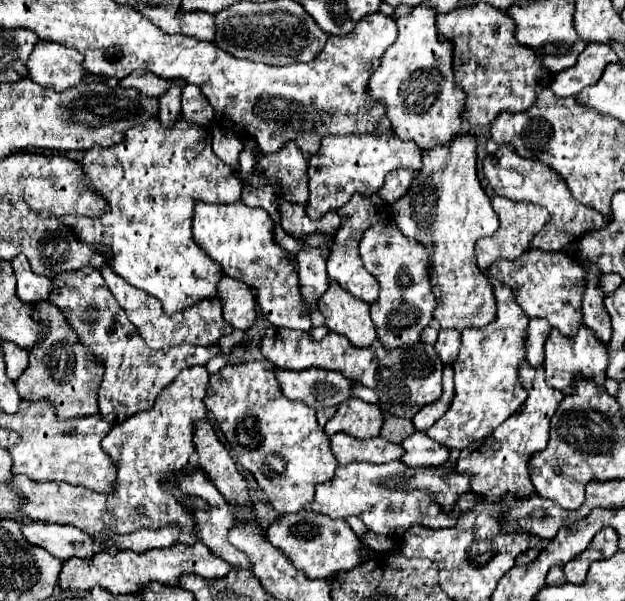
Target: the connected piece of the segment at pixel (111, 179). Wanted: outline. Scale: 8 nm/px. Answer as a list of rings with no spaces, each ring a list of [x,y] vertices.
[[[148,120],[148,124],[144,124],[144,128],[130,128],[130,130],[126,132],[126,136],[124,136],[124,142],[120,142],[120,144],[116,144],[116,146],[112,146],[112,148],[90,148],[90,150],[86,152],[84,160],[82,160],[82,168],[84,168],[84,172],[86,172],[86,184],[88,184],[88,186],[94,186],[96,190],[100,190],[100,194],[102,194],[104,198],[108,198],[108,204],[112,206],[112,210],[110,210],[108,214],[100,216],[100,218],[82,218],[82,216],[80,216],[80,218],[76,218],[76,216],[62,216],[62,218],[60,218],[60,220],[62,220],[64,224],[68,224],[68,226],[76,232],[76,236],[78,236],[80,240],[84,240],[86,244],[106,244],[108,248],[112,248],[112,254],[114,254],[114,258],[112,258],[112,270],[114,270],[118,276],[122,276],[128,284],[132,284],[132,286],[136,286],[136,288],[148,292],[150,296],[158,298],[158,300],[162,302],[164,314],[168,314],[168,316],[170,316],[170,314],[176,314],[176,312],[180,312],[180,310],[190,308],[190,306],[196,304],[198,300],[216,296],[216,286],[218,286],[218,282],[220,282],[220,278],[222,278],[222,268],[220,268],[220,264],[212,262],[210,256],[208,256],[208,254],[194,242],[194,238],[192,238],[192,214],[194,214],[194,204],[196,204],[196,202],[208,202],[208,204],[230,204],[230,202],[238,202],[242,188],[240,188],[240,182],[232,176],[232,168],[230,168],[228,164],[224,164],[224,162],[212,152],[212,144],[210,144],[210,142],[212,142],[210,130],[204,128],[204,126],[196,126],[196,124],[192,126],[192,124],[188,124],[186,120],[178,120],[178,122],[174,124],[174,128],[164,128],[164,126],[160,124],[160,120]]]

